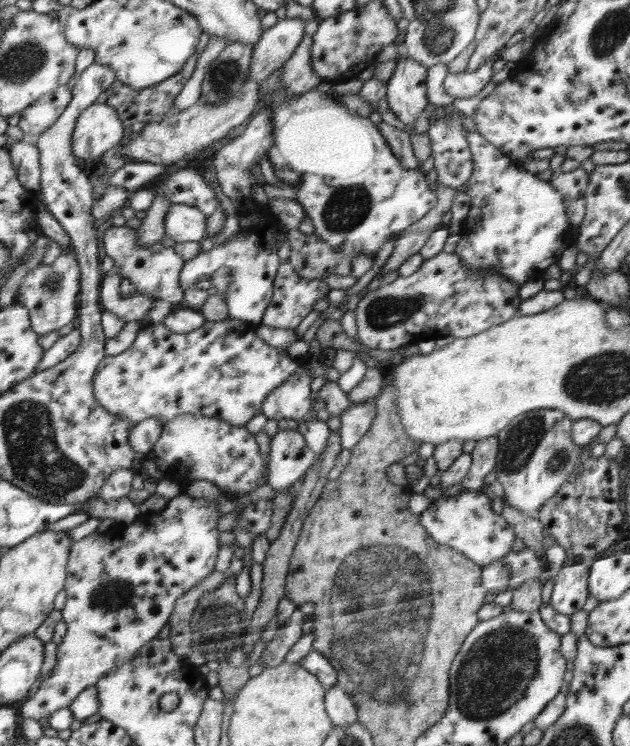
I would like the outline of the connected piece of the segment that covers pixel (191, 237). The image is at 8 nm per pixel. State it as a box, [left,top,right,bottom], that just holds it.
[164,205,209,242]

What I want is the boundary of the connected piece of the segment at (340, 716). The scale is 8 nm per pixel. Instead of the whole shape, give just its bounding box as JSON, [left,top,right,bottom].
[325,684,360,726]

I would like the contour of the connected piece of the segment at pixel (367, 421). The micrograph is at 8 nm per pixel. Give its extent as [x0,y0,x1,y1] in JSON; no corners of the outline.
[337,398,376,450]

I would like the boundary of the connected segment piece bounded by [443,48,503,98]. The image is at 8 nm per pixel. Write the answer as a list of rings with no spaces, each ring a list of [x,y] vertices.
[[[500,48],[494,55],[477,70],[472,72],[448,73],[443,82],[446,94],[454,98],[469,98],[478,94],[491,80],[493,64],[499,60],[499,54],[503,51]]]

